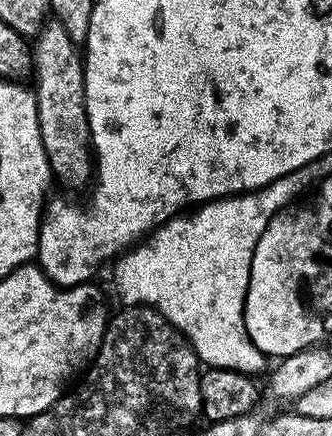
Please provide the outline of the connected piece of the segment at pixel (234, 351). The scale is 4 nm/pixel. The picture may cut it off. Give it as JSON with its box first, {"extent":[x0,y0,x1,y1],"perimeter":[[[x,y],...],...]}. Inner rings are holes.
{"extent":[117,174,299,377],"perimeter":[[[295,174],[288,175],[264,185],[259,191],[212,199],[155,227],[145,241],[129,248],[117,260],[121,302],[155,307],[171,325],[186,334],[186,340],[194,346],[199,360],[207,368],[227,367],[233,371],[243,371],[251,377],[257,376],[257,371],[265,369],[268,359],[246,331],[246,294],[252,273],[252,253],[264,229],[268,229],[268,221],[272,221],[277,211],[299,198],[296,180]]]}

